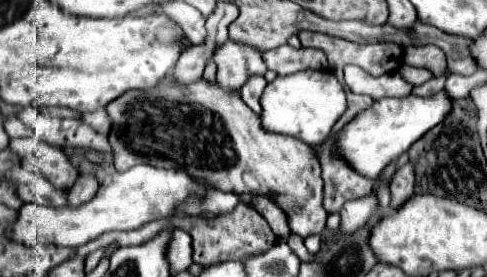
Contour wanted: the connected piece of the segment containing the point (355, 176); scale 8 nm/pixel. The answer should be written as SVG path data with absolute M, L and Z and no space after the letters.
M332 143L322 147L320 165L324 177L324 209L328 213L340 211L344 203L372 193L374 181L354 171L346 159L334 151Z

